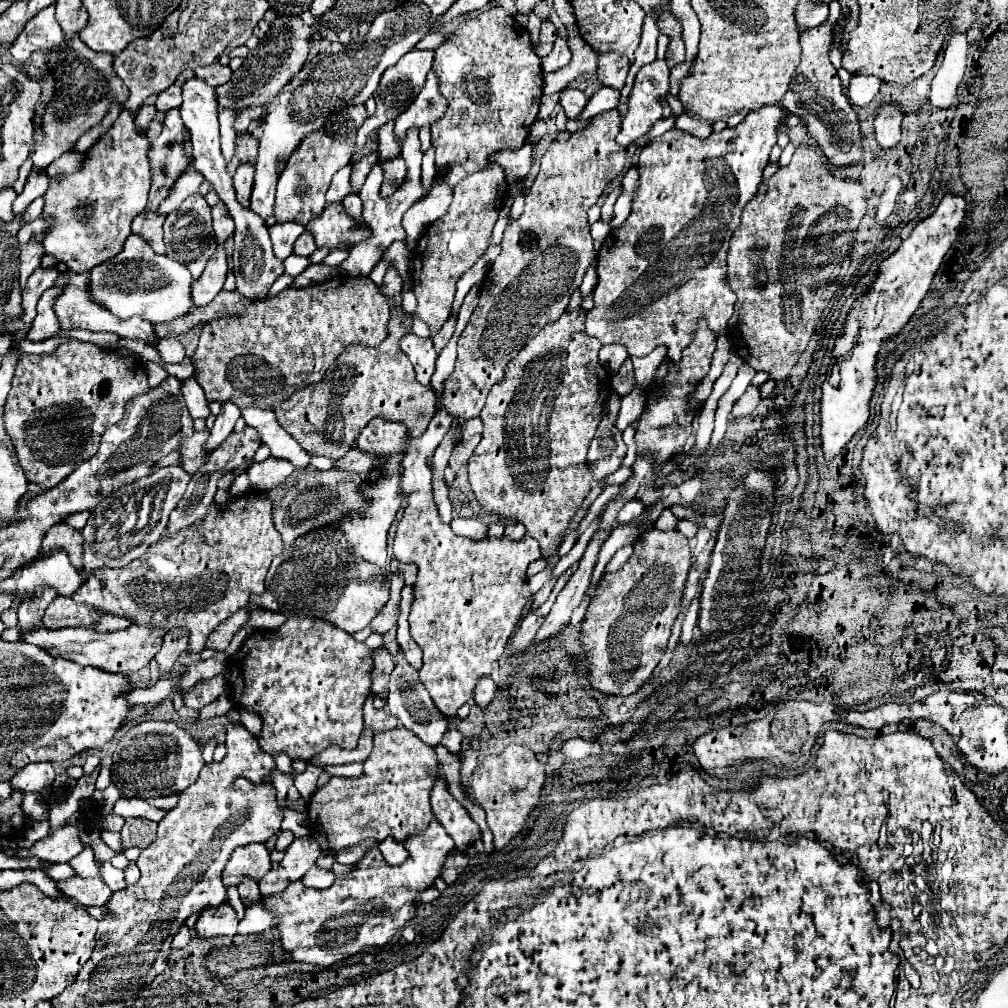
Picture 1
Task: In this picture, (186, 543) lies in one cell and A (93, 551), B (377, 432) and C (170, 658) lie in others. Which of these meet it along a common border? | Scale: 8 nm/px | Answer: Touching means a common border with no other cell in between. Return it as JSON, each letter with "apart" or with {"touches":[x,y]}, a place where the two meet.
{"A":{"touches":[131,561]},"B":{"touches":[269,567]},"C":{"touches":[186,636]}}

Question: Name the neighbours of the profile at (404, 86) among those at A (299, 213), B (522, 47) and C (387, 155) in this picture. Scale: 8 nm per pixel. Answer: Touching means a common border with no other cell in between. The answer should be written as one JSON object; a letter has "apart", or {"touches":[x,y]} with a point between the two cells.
{"A":{"touches":[355,135]},"B":{"touches":[432,60]},"C":{"touches":[384,123]}}

